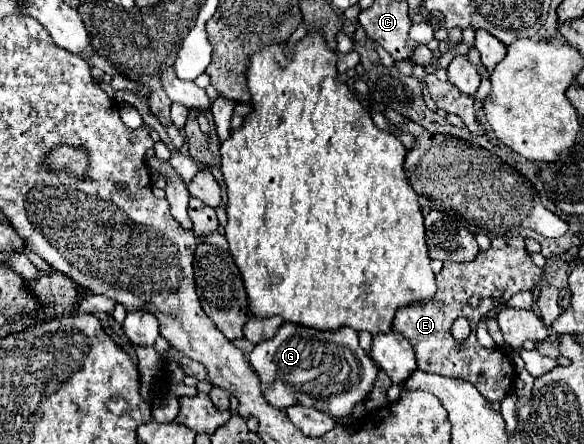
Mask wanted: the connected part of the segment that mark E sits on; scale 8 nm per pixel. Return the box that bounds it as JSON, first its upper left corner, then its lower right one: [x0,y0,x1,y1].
[393,236,543,402]

